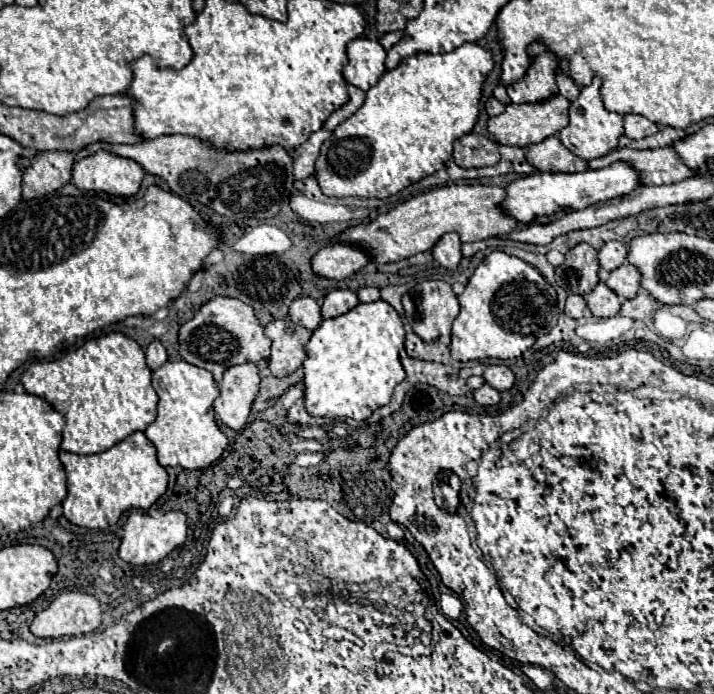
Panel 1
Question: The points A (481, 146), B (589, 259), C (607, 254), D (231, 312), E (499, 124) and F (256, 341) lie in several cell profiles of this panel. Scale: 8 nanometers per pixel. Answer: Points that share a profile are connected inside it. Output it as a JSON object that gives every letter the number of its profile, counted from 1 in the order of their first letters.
{"A":1,"B":2,"C":3,"D":4,"E":5,"F":4}

